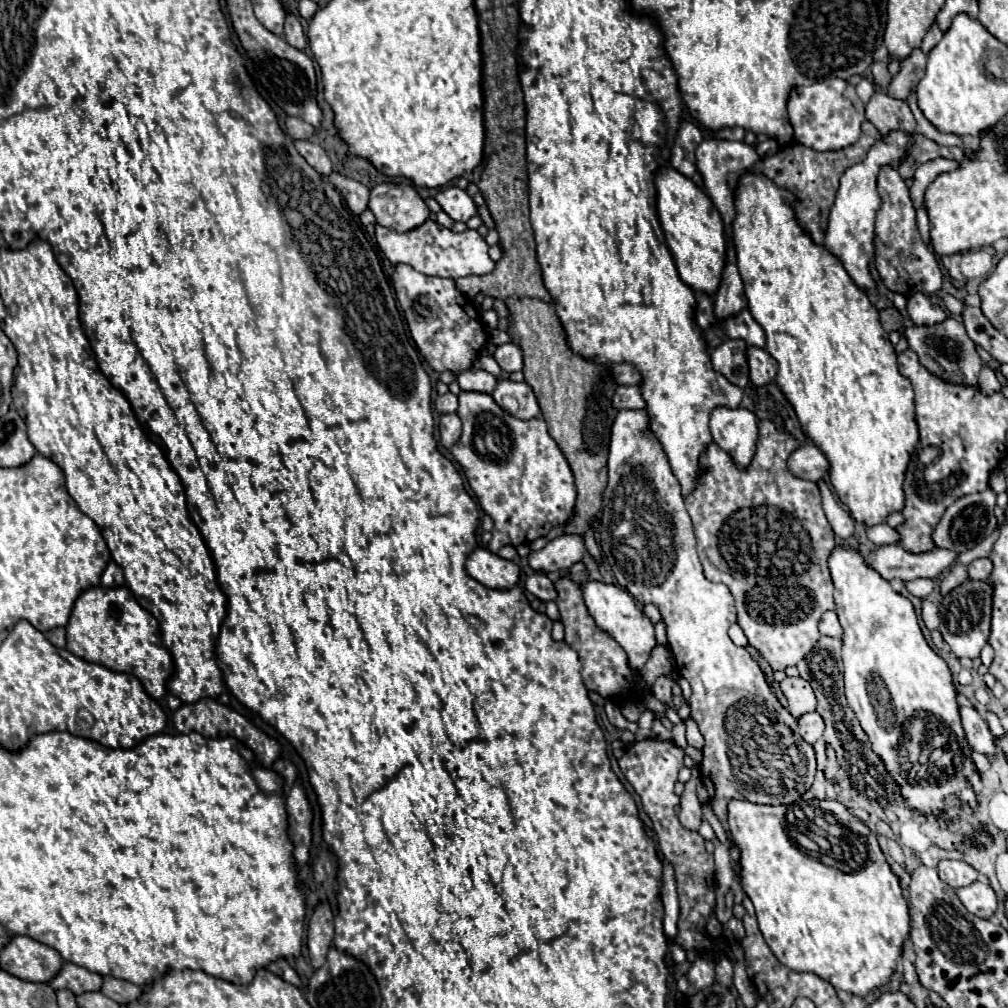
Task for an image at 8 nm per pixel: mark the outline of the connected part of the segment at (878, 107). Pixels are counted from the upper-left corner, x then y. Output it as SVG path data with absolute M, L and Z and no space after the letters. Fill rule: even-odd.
M877 90L873 98L869 100L865 108L865 116L869 122L875 124L875 128L881 132L881 136L893 132L893 130L903 130L903 132L913 132L915 130L915 118L903 100L889 98L885 92Z

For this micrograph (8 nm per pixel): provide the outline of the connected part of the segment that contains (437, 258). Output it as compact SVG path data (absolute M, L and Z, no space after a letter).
M427 220L419 228L405 234L399 234L383 226L375 226L375 238L383 254L391 260L391 264L399 264L399 262L409 264L425 276L439 276L439 278L461 278L469 274L483 276L483 274L493 272L493 266L495 266L495 262L487 254L489 246L479 236L477 230L465 230L457 234L453 230L439 226L433 220Z

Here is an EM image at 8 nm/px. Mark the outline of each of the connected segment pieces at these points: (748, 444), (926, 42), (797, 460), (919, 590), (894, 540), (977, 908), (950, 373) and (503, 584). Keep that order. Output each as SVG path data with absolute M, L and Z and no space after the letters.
M715 408L711 414L711 434L715 444L727 452L743 470L755 456L757 418L743 408Z
M933 24L931 26L931 30L927 32L927 36L923 38L923 44L921 44L921 50L925 52L925 54L929 54L937 44L939 44L939 40L941 40L941 30L939 30L939 26L937 24Z
M805 444L801 448L797 448L791 456L789 456L789 472L797 478L805 478L805 480L821 480L821 476L827 472L829 462L823 456L823 452L815 446L815 444Z
M917 578L917 580L911 580L907 582L907 590L913 594L913 596L919 596L919 598L925 598L933 592L935 588L935 582L929 580L929 578Z
M887 524L867 528L867 536L877 546L883 546L883 544L899 544L901 542L901 534L895 528L887 526Z
M979 880L969 886L957 888L955 894L963 902L963 906L979 918L991 918L997 910L997 896L995 896L993 888L989 884L979 882Z
M947 318L945 322L939 322L937 326L911 326L905 328L905 336L909 342L909 348L917 352L921 364L943 378L945 382L957 382L957 384L977 384L977 376L981 370L981 358L975 352L973 340L967 336L965 326L959 320Z
M477 548L467 556L465 570L487 588L513 588L519 580L519 566L503 560L487 548Z

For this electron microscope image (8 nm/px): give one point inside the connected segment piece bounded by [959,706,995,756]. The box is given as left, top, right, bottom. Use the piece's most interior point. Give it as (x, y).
(978, 736)

